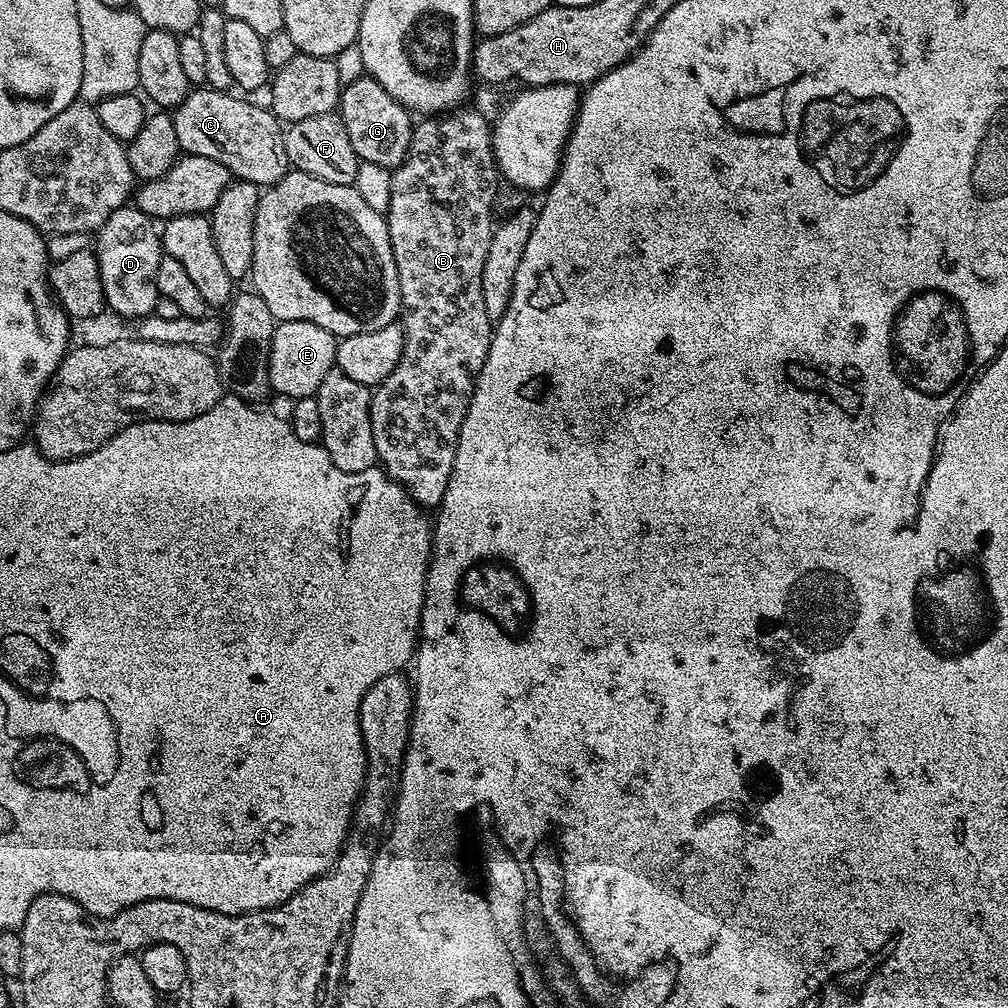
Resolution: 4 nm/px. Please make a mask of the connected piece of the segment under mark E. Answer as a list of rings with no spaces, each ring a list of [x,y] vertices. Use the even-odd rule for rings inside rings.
[[[281,320],[276,325],[272,341],[268,347],[268,373],[270,389],[280,396],[289,396],[289,401],[315,397],[322,378],[326,378],[336,368],[336,346],[338,337],[330,330],[314,322],[301,320]]]

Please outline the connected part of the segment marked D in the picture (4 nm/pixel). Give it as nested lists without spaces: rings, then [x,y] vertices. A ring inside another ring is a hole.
[[[135,206],[114,210],[114,214],[110,214],[95,233],[94,251],[100,264],[100,281],[107,307],[113,308],[120,316],[131,318],[153,315],[156,299],[161,296],[156,279],[162,255],[162,236],[153,217]]]

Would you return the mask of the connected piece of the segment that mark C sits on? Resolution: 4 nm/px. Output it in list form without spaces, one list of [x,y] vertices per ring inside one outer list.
[[[207,86],[189,91],[187,98],[171,113],[180,151],[222,162],[236,180],[257,186],[274,185],[290,171],[284,145],[285,129],[267,107],[259,108],[248,98],[235,100],[232,95],[231,91],[215,92]]]

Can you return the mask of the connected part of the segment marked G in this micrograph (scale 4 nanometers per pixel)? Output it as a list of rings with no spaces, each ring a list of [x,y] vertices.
[[[365,74],[343,85],[338,111],[346,126],[346,134],[350,134],[350,146],[354,146],[354,152],[361,161],[395,170],[406,159],[412,141],[413,117],[409,109],[386,94],[377,80]]]

